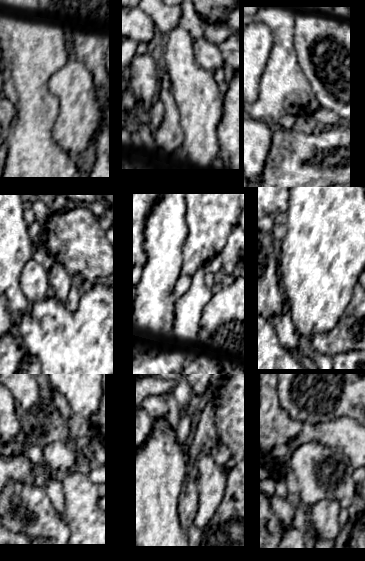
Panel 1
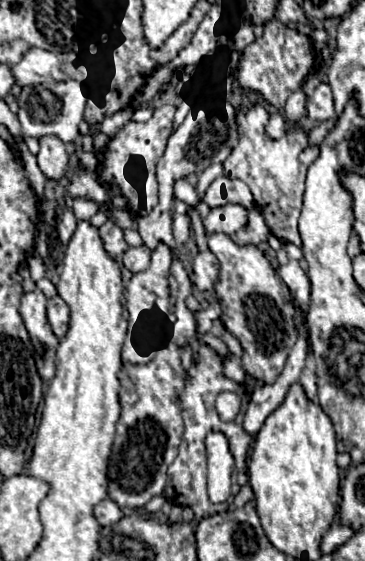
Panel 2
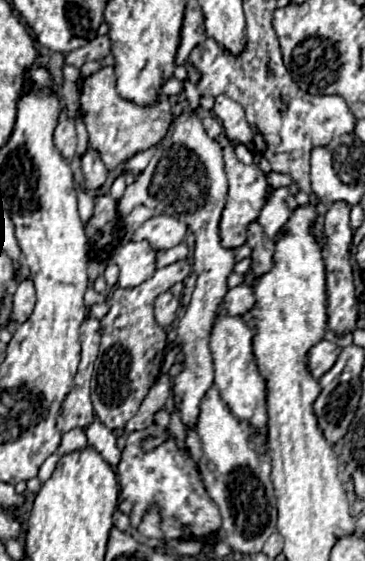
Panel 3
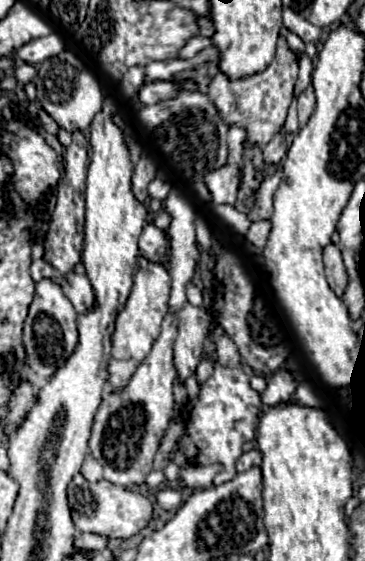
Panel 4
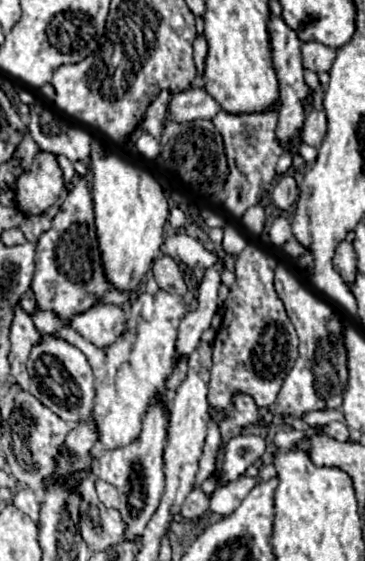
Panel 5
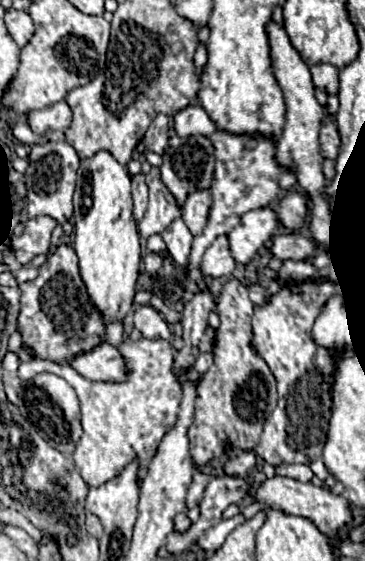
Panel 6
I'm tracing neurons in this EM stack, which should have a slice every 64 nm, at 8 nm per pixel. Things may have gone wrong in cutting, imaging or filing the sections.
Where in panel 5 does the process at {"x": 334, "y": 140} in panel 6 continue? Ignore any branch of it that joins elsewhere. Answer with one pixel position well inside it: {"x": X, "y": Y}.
{"x": 316, "y": 123}

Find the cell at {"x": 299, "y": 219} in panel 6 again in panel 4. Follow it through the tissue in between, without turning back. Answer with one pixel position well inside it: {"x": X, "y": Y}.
{"x": 276, "y": 153}

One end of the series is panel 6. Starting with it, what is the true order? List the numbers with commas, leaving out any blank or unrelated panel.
6, 5, 4, 3, 2, 1

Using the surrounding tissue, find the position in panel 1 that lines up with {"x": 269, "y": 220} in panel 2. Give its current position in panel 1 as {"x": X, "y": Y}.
{"x": 220, "y": 235}

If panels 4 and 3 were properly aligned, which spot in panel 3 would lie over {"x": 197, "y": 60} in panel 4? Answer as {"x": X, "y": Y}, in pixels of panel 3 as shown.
{"x": 185, "y": 94}

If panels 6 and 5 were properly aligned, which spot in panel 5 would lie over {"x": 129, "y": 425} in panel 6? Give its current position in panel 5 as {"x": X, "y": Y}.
{"x": 144, "y": 387}

